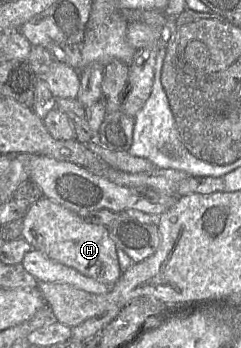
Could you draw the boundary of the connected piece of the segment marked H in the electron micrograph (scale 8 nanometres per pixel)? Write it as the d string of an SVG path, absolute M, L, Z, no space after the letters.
M46 197L29 206L22 218L21 238L50 259L106 285L112 286L122 274L116 245L109 237L107 227L88 223Z

